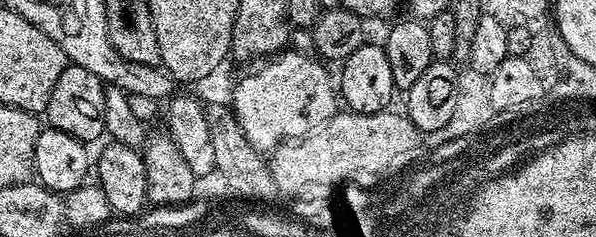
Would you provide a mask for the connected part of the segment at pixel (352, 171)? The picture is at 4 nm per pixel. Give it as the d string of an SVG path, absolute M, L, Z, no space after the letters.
M350 111L336 112L334 117L330 117L326 123L315 130L313 133L308 133L306 137L284 141L283 144L278 145L269 157L269 166L272 173L273 182L279 188L280 194L287 195L287 193L299 193L295 195L313 195L309 193L316 193L319 197L327 197L335 188L338 190L344 183L354 183L361 186L375 187L378 181L383 181L386 177L398 178L400 175L407 173L420 159L419 156L424 156L425 150L422 147L422 133L419 128L411 122L402 112L391 113L392 111L384 111L382 113L353 113Z

